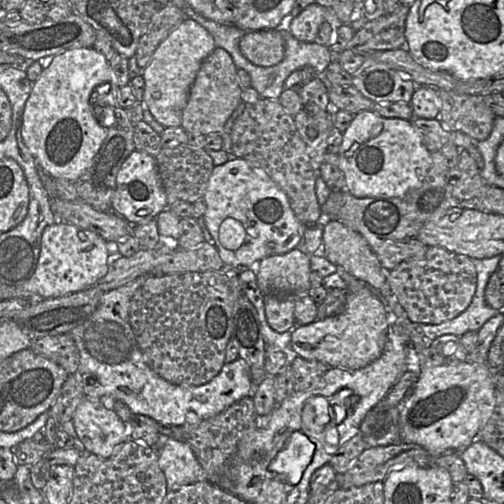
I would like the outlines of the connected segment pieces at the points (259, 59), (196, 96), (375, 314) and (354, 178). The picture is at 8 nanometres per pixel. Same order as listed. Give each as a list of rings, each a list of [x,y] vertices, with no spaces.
[[[277,29],[246,31],[239,48],[242,55],[257,66],[278,64],[284,57],[285,42]]]
[[[216,47],[202,62],[190,88],[189,98],[182,113],[181,127],[187,133],[205,136],[221,133],[226,121],[242,101],[241,93],[237,67],[231,55],[225,49]]]
[[[337,267],[337,272],[348,285],[343,311],[339,315],[317,319],[308,325],[296,325],[289,353],[323,362],[331,368],[358,370],[375,361],[383,352],[391,315],[377,292],[342,267]]]
[[[373,110],[354,115],[343,132],[337,155],[345,177],[345,189],[357,198],[403,196],[422,184],[432,165],[424,138],[410,120],[382,117]]]

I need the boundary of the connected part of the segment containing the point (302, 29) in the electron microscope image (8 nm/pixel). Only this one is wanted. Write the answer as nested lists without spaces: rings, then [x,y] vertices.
[[[314,2],[297,16],[289,18],[285,25],[296,39],[303,42],[315,42],[319,26],[323,22],[328,22],[332,30],[338,30],[343,24],[332,7],[327,8]]]

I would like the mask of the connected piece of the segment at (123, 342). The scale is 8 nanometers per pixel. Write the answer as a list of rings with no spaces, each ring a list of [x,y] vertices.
[[[142,275],[127,285],[105,292],[94,314],[69,333],[80,354],[78,373],[93,373],[104,387],[108,400],[121,401],[134,415],[148,416],[165,426],[199,423],[252,395],[249,365],[241,358],[225,363],[211,381],[200,386],[170,383],[151,369],[143,358],[129,321],[131,299],[148,276]]]

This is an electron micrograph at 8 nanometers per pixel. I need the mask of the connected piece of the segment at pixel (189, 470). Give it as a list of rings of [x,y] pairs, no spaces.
[[[167,437],[161,441],[158,464],[165,474],[168,491],[206,480],[189,444]]]

